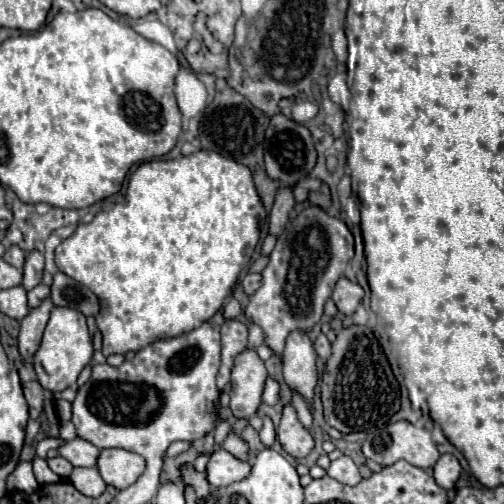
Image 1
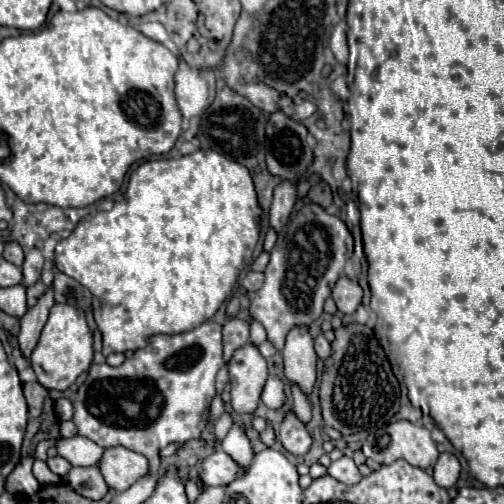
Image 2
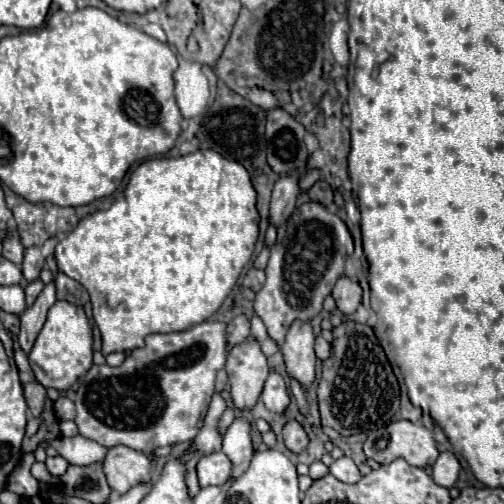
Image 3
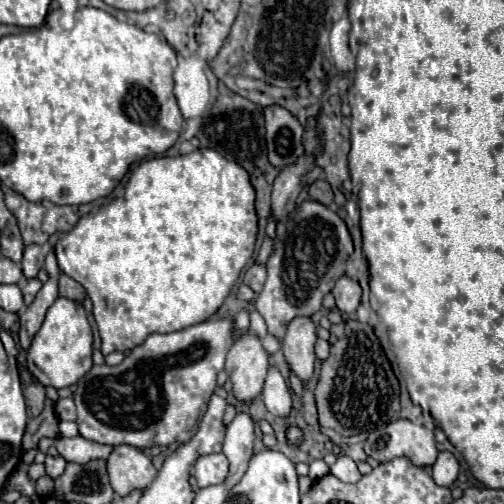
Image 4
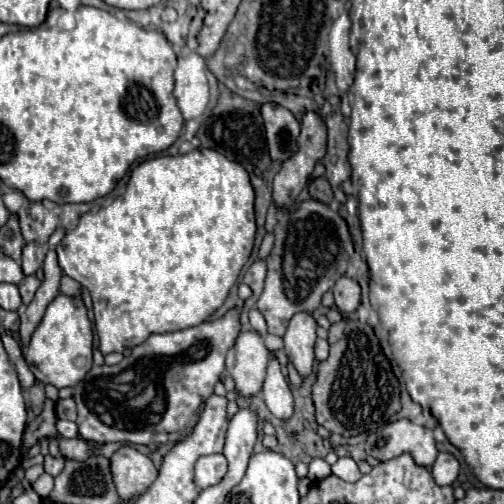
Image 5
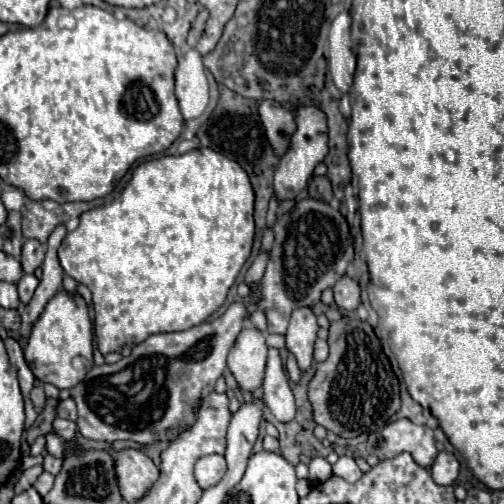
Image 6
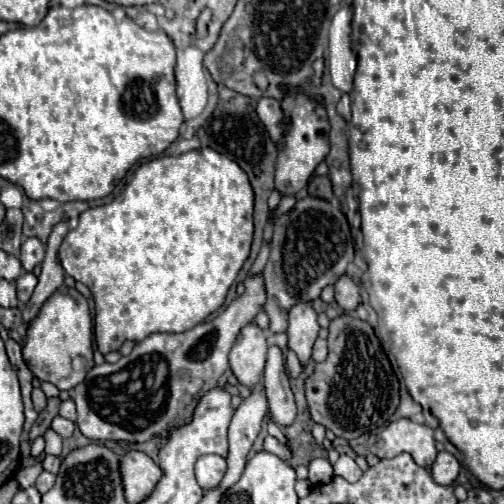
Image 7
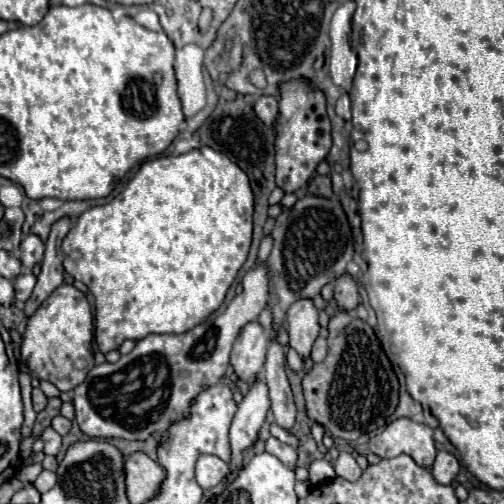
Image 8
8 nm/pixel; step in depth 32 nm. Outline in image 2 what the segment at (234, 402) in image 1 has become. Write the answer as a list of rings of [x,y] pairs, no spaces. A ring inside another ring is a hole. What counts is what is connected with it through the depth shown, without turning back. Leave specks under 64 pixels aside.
[[[244,344],[242,348],[234,350],[226,368],[230,374],[230,386],[232,386],[230,394],[234,412],[252,414],[260,402],[260,394],[268,378],[266,360],[258,352],[258,346]]]

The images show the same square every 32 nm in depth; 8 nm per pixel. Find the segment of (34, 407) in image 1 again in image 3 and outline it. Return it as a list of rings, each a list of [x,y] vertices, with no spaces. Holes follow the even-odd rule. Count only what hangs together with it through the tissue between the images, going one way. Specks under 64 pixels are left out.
[[[30,382],[30,384],[24,384],[24,396],[26,396],[26,402],[28,402],[28,408],[30,408],[30,414],[32,416],[38,416],[44,408],[44,400],[46,400],[46,388],[38,382]]]

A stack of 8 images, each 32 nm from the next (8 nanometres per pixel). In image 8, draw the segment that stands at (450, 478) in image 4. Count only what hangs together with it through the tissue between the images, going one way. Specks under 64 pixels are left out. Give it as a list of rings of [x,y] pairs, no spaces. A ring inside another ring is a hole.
[[[440,450],[438,456],[436,456],[436,460],[434,460],[434,466],[432,466],[432,476],[440,484],[450,484],[456,478],[458,468],[460,468],[458,460],[450,452]]]

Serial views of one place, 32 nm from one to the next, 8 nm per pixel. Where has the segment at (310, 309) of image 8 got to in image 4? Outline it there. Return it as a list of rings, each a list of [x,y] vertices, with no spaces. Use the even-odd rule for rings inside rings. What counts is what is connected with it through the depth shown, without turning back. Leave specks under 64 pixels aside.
[[[296,316],[288,324],[288,332],[282,342],[284,356],[290,368],[300,376],[300,380],[310,380],[314,374],[314,342],[316,342],[316,328],[312,318]]]

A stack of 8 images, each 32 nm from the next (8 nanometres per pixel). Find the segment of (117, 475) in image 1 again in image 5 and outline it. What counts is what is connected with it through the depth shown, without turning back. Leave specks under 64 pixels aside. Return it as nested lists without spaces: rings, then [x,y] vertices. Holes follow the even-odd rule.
[[[122,446],[112,454],[112,476],[122,500],[142,496],[148,486],[158,478],[152,460],[132,446]]]

